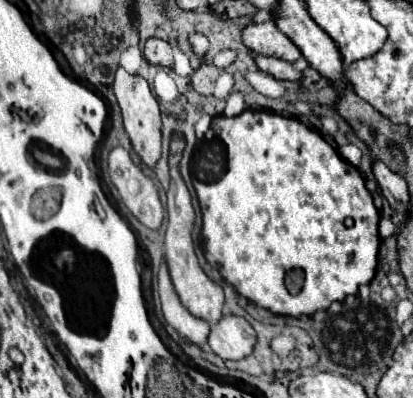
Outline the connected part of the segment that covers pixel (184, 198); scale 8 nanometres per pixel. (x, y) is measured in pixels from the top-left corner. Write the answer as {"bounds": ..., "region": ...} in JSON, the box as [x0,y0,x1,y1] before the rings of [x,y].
{"bounds":[165,135,225,325],"region":[[[175,135],[173,141],[171,141],[171,159],[169,159],[169,167],[171,167],[171,187],[167,191],[167,213],[169,213],[169,221],[167,221],[167,231],[165,231],[165,261],[167,261],[167,267],[169,267],[169,275],[171,275],[171,281],[173,281],[173,287],[175,287],[175,293],[179,295],[181,303],[185,305],[185,309],[215,325],[219,319],[221,319],[221,311],[223,311],[223,303],[225,303],[225,297],[223,297],[223,289],[213,283],[205,273],[203,269],[199,267],[199,261],[195,257],[195,249],[193,249],[193,239],[191,239],[191,229],[193,229],[193,223],[195,223],[195,211],[193,211],[193,205],[191,205],[191,195],[179,175],[179,169],[177,169],[177,163],[181,159],[181,151],[185,147],[185,141],[183,137]]]}

